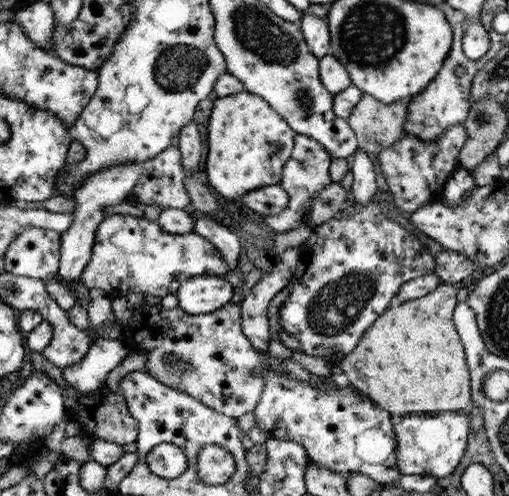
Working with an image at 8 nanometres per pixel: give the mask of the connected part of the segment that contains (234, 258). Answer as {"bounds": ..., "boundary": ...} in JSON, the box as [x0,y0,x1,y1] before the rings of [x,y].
{"bounds":[193,215,242,271],"boundary":[[[200,215],[200,218],[195,218],[193,233],[205,236],[214,247],[221,251],[230,271],[238,268],[237,264],[242,252],[241,240],[226,226],[222,226],[215,217]]]}

